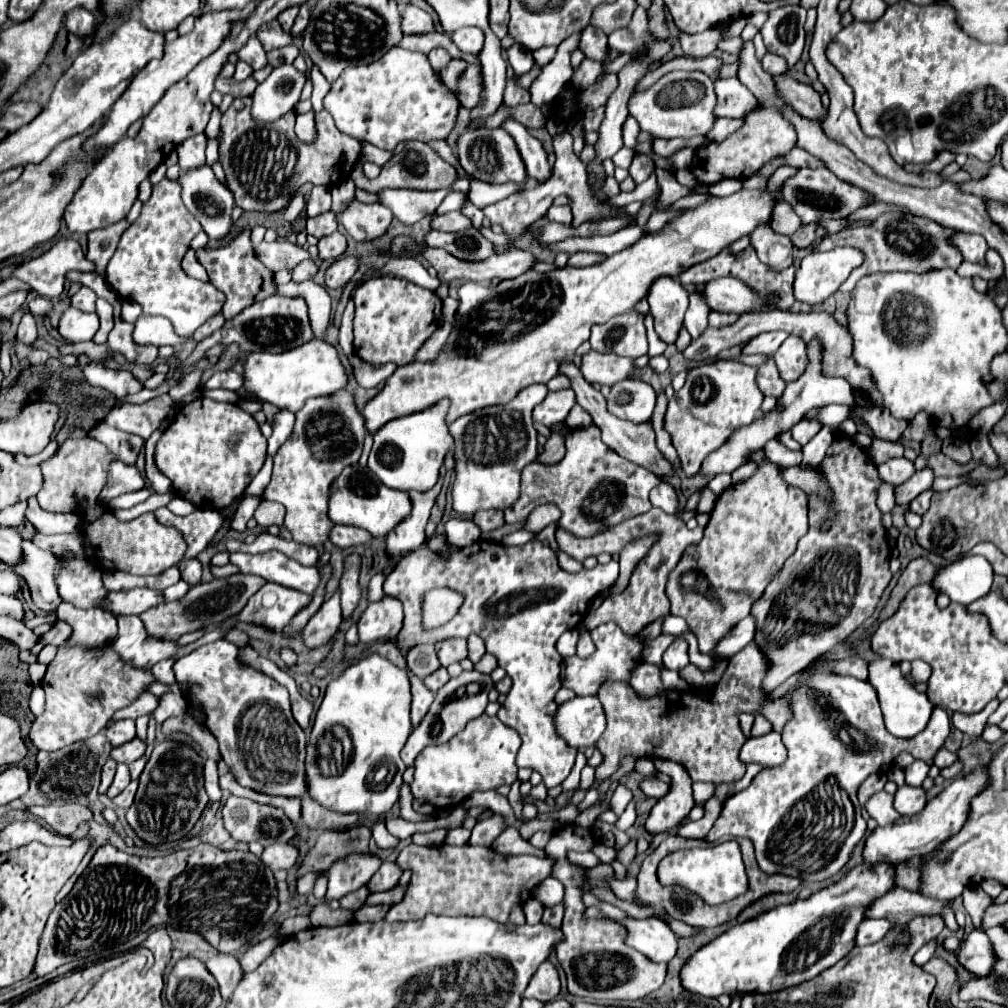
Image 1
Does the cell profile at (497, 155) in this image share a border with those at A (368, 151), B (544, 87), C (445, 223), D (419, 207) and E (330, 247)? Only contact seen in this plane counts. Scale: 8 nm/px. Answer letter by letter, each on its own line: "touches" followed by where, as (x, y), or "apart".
A: apart
B: apart
C: apart
D: apart
E: apart

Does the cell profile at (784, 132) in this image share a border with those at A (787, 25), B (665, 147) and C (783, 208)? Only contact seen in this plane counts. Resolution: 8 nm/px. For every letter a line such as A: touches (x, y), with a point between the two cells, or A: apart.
A: apart
B: touches (701, 144)
C: apart

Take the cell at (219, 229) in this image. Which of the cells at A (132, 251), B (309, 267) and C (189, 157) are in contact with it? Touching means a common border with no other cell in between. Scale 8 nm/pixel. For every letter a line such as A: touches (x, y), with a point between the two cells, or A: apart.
A: touches (186, 206)
B: apart
C: touches (192, 168)

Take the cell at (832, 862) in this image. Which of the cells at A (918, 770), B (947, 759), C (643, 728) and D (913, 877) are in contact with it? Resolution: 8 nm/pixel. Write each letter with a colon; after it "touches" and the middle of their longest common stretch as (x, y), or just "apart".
A: touches (923, 761)
B: touches (935, 754)
C: touches (788, 708)
D: apart

